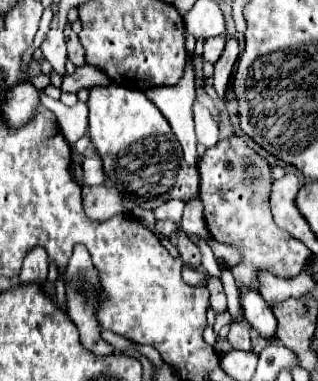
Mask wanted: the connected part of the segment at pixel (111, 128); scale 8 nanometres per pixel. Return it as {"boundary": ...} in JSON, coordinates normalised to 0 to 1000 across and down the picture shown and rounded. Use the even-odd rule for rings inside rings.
{"boundary":[[[377,223],[289,228],[277,286],[283,370],[321,412],[333,465],[390,517],[453,549],[491,549],[516,528],[591,528],[623,512],[623,444],[585,433],[528,318],[447,239]]]}

